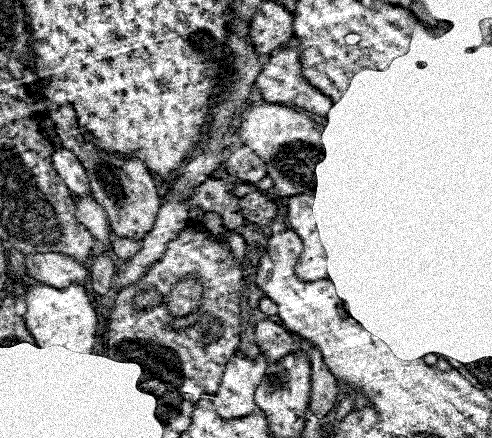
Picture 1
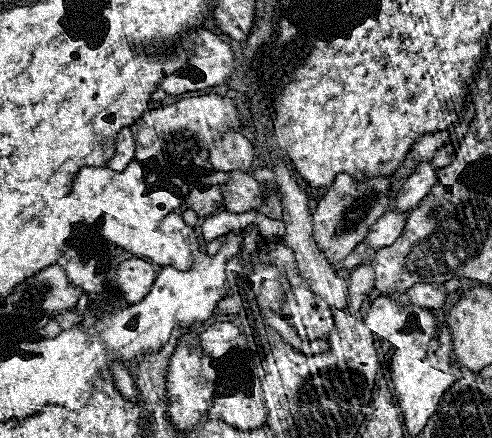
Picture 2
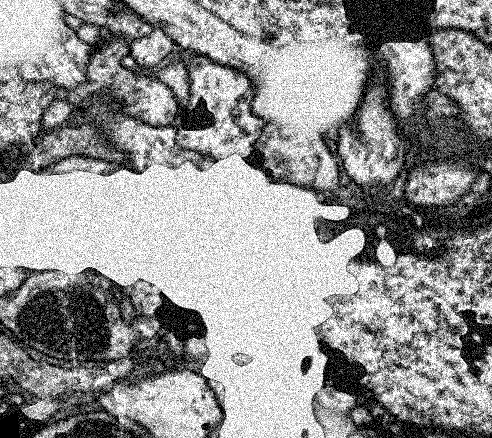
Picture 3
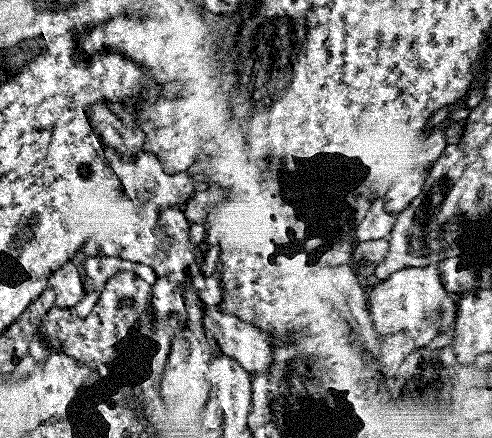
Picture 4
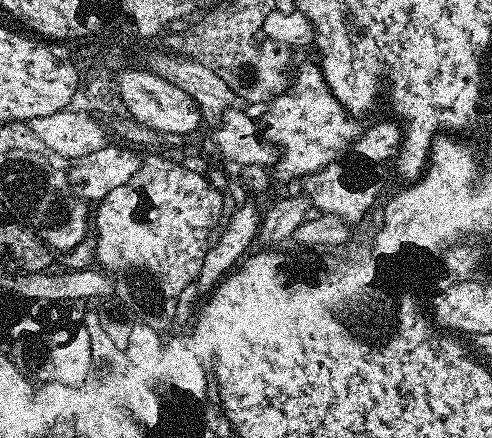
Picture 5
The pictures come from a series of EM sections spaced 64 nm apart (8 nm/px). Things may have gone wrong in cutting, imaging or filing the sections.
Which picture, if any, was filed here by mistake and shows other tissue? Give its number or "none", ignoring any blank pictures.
none

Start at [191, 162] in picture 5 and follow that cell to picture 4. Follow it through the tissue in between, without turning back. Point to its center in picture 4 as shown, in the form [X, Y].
[209, 266]

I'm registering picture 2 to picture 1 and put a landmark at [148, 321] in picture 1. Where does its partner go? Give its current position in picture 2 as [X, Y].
[341, 346]

